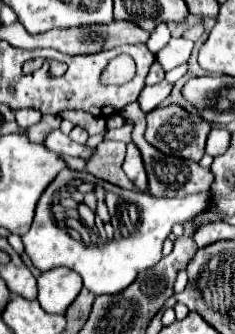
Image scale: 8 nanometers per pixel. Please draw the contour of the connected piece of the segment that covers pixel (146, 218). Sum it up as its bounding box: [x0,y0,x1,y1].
[23,168,213,296]

